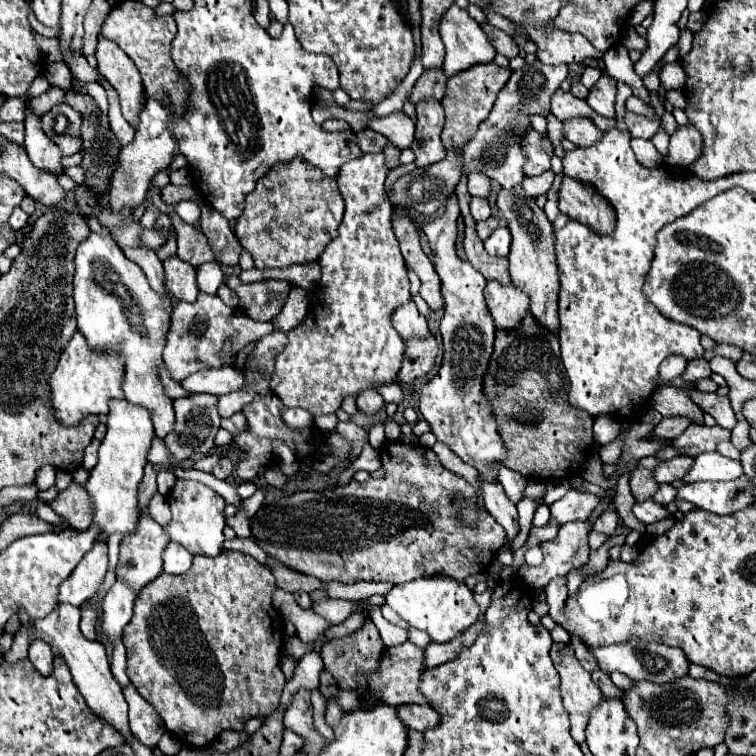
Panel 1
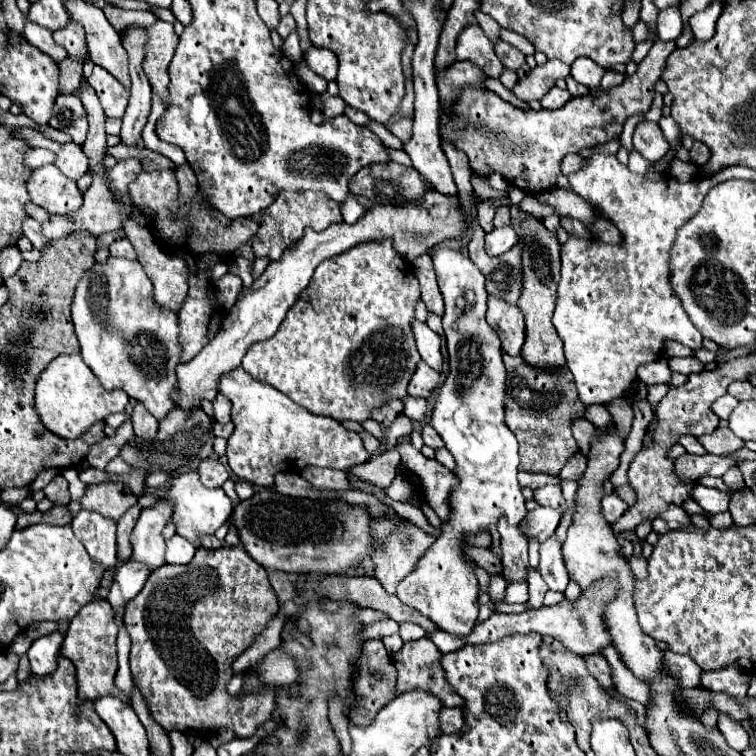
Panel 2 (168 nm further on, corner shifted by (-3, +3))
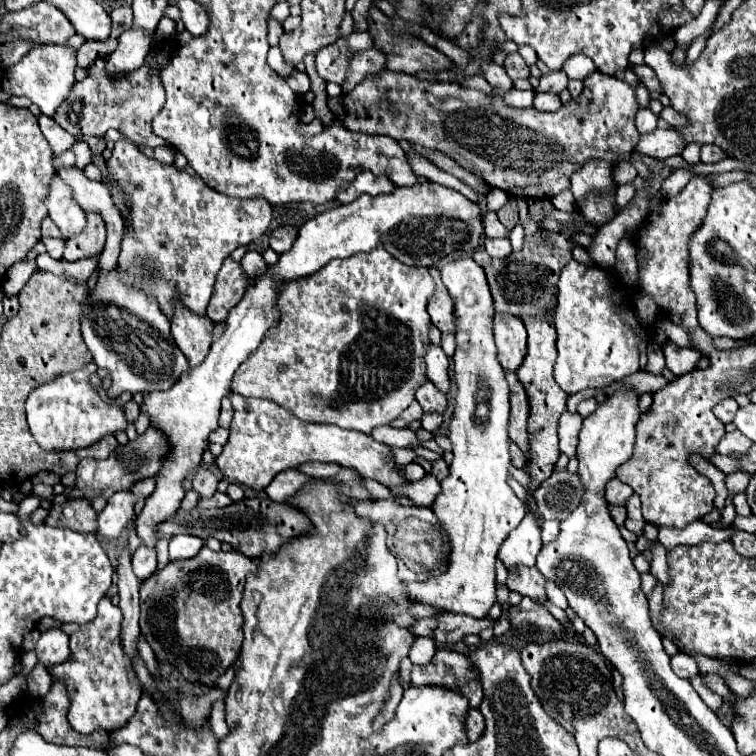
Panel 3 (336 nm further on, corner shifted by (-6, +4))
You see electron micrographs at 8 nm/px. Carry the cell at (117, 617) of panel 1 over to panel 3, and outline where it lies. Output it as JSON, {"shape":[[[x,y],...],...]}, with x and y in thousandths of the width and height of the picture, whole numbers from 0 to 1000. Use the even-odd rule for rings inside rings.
{"shape":[[[185,722],[177,733],[175,733],[175,751],[177,751],[177,759],[185,765],[185,767],[193,767],[198,759],[204,759],[206,754],[206,728],[198,728],[193,722]]]}

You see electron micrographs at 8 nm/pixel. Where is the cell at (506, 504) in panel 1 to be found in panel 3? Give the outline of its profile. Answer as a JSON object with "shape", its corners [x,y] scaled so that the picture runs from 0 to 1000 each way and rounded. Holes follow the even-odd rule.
{"shape":[[[683,749],[680,754],[672,754],[669,775],[672,780],[688,783],[690,788],[701,788],[704,794],[722,791],[720,765],[717,759],[712,759],[709,749]]]}

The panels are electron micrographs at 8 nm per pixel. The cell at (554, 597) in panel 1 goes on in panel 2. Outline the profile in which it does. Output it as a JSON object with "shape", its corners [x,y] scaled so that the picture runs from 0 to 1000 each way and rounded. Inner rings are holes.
{"shape":[[[729,708],[713,724],[713,734],[716,734],[713,758],[716,758],[718,769],[724,771],[724,776],[729,782],[747,782],[747,776],[753,771],[750,755],[745,750],[745,739],[742,739],[739,729],[742,729],[742,718],[739,718],[737,708]]]}

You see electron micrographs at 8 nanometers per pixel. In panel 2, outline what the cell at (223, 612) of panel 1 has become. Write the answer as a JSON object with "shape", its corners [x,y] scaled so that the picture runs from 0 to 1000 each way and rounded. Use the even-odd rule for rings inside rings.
{"shape":[[[292,724],[292,726],[261,726],[258,737],[253,739],[253,745],[247,747],[213,747],[208,755],[200,755],[192,776],[184,782],[181,790],[176,790],[168,800],[165,800],[165,829],[173,840],[173,869],[171,869],[171,880],[173,880],[173,890],[176,890],[176,898],[179,898],[179,906],[187,911],[194,933],[197,933],[197,940],[202,946],[202,951],[218,964],[218,967],[226,967],[226,964],[234,964],[239,970],[245,967],[266,967],[266,964],[287,964],[287,962],[298,962],[298,964],[306,964],[313,975],[332,975],[340,962],[345,956],[351,956],[356,948],[358,948],[358,940],[364,935],[364,914],[353,914],[345,917],[345,940],[324,940],[321,933],[324,933],[324,919],[313,919],[313,922],[306,922],[298,911],[298,906],[303,903],[303,898],[308,896],[306,890],[306,877],[313,866],[319,866],[335,848],[337,843],[353,829],[356,819],[364,816],[369,806],[369,798],[366,798],[366,790],[364,790],[364,782],[353,766],[353,758],[351,753],[337,745],[327,729],[321,729],[321,724]]]}

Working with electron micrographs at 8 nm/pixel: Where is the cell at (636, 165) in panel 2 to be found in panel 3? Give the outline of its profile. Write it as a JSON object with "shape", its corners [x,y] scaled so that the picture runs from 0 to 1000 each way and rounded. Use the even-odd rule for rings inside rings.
{"shape":[[[833,241],[833,243],[823,243],[823,246],[817,246],[817,251],[815,251],[815,270],[823,275],[823,272],[828,272],[828,267],[839,259],[839,254],[841,254],[841,249],[839,249],[839,243]]]}

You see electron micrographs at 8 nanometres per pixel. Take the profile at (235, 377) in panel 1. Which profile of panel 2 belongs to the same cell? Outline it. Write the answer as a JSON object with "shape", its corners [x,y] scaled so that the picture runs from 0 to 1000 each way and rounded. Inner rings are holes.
{"shape":[[[319,485],[295,496],[290,517],[311,536],[311,552],[306,552],[311,567],[300,581],[300,615],[321,636],[358,644],[361,631],[369,623],[398,623],[406,615],[454,623],[488,607],[488,599],[470,570],[459,570],[438,552],[409,546],[353,507],[332,501]]]}

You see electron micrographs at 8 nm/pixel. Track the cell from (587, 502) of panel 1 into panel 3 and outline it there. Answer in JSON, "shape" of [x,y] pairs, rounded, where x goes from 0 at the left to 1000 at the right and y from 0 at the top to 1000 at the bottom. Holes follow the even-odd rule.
{"shape":[[[698,677],[696,685],[685,693],[685,698],[680,698],[672,706],[669,717],[659,730],[669,751],[685,749],[685,746],[706,749],[712,738],[712,728],[717,728],[714,706],[717,706],[717,688],[704,677]]]}

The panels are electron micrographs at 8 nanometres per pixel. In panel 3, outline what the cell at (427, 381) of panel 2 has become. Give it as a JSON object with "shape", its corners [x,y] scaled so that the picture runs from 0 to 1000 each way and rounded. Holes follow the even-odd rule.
{"shape":[[[563,503],[558,513],[553,513],[550,529],[561,540],[561,545],[587,545],[590,540],[590,524],[577,511],[571,511],[569,503]]]}

